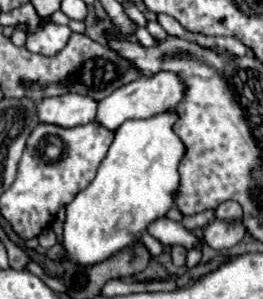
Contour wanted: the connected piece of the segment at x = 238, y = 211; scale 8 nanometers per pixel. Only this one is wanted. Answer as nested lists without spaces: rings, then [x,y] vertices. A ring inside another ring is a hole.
[[[224,201],[222,205],[218,205],[214,209],[214,215],[218,221],[224,221],[224,223],[234,223],[238,219],[242,219],[242,207],[236,203],[236,201]]]

